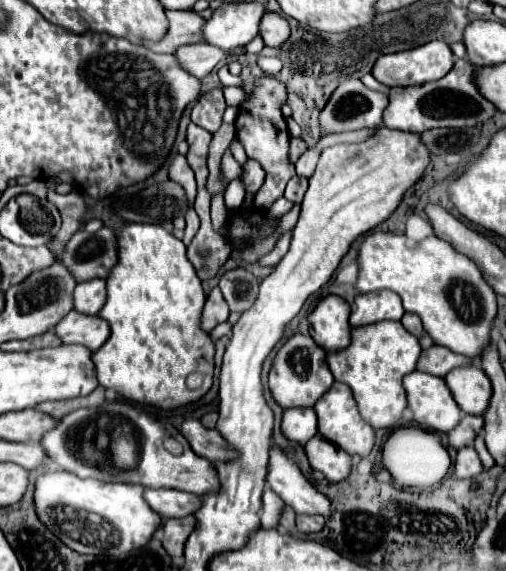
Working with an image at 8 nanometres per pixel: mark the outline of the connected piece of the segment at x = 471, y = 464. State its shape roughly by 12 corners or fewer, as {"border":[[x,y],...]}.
{"border":[[474,446],[460,448],[454,464],[458,478],[484,472]]}

